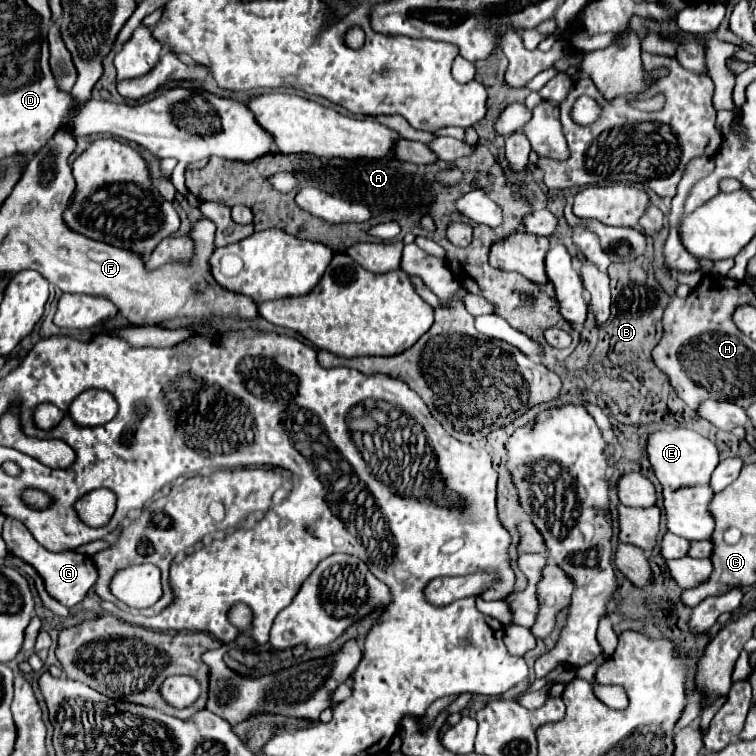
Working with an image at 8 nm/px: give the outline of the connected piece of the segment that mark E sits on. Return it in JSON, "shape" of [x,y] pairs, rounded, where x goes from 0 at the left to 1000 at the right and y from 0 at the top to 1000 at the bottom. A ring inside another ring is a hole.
{"shape":[[[880,566],[856,577],[856,606],[866,632],[877,643],[882,701],[909,714],[938,714],[946,698],[943,685],[935,677],[935,667],[943,656],[938,646],[938,630],[951,611],[946,587],[909,566]]]}

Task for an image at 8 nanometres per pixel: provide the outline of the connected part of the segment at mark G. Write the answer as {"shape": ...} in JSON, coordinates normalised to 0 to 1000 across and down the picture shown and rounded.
{"shape":[[[7,685],[1,706],[4,706],[4,714],[9,720],[9,728],[17,735],[28,738],[33,746],[38,746],[38,749],[44,749],[49,754],[49,759],[60,770],[60,780],[65,783],[65,788],[70,794],[75,794],[89,804],[94,804],[107,796],[112,791],[112,786],[123,778],[123,772],[128,767],[128,754],[126,754],[126,746],[123,746],[120,735],[104,733],[99,728],[67,730],[67,728],[57,725],[54,720],[49,720],[44,706],[25,688],[17,688],[17,685]]]}

